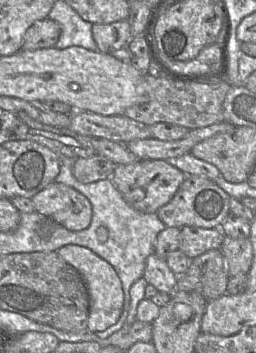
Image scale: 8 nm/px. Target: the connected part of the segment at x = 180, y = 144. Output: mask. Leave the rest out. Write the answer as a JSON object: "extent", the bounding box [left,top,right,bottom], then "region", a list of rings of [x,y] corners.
{"extent":[125,122,236,160],"region":[[[227,122],[216,123],[207,127],[190,130],[182,139],[162,141],[155,138],[132,140],[125,144],[126,148],[138,159],[169,160],[190,153],[199,142],[220,133],[231,134],[236,126]]]}

